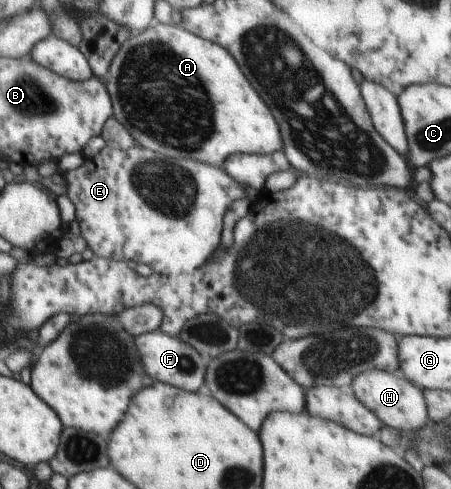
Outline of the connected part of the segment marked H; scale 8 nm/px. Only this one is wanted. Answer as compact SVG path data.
M367 369L351 379L347 389L379 418L381 427L385 426L402 433L410 433L420 426L424 426L428 421L422 390L414 387L398 370L388 373L384 370Z

